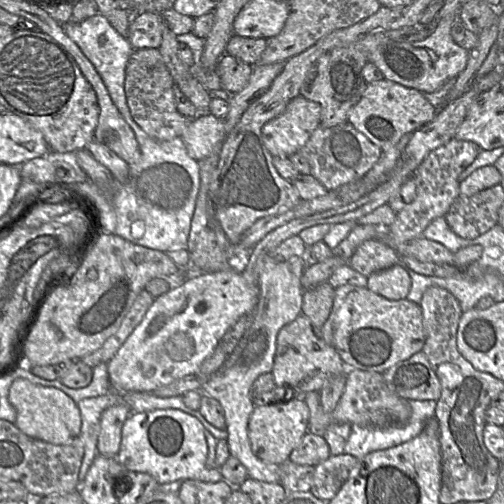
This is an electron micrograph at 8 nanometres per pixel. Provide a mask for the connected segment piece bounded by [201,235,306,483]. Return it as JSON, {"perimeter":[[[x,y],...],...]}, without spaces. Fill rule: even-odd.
{"perimeter":[[[294,235],[265,255],[258,278],[258,300],[248,328],[221,368],[202,380],[201,392],[217,399],[223,407],[230,455],[245,466],[249,478],[262,482],[280,483],[280,468],[279,464],[262,461],[251,449],[248,423],[255,406],[251,398],[251,386],[260,375],[272,372],[278,333],[284,325],[301,314],[305,290],[301,285],[305,250],[303,240],[299,235]]]}

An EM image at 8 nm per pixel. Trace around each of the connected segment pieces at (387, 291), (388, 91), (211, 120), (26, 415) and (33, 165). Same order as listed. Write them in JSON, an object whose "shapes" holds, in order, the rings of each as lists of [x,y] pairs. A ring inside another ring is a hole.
{"shapes":[[[[401,263],[370,274],[366,287],[372,292],[388,299],[406,299],[410,288],[411,278]]],[[[383,78],[367,84],[361,99],[348,111],[348,121],[383,151],[395,146],[403,135],[430,122],[437,112],[419,90]]],[[[209,112],[199,113],[189,123],[181,134],[188,155],[200,161],[214,151],[219,152],[220,146],[226,138],[226,131],[222,119],[218,119]]],[[[17,378],[9,388],[8,400],[16,410],[15,426],[30,437],[55,445],[64,445],[80,435],[81,414],[77,403],[58,388]]],[[[48,151],[19,166],[21,178],[29,178],[37,184],[49,182],[80,183],[88,177],[79,166],[76,152]]]]}

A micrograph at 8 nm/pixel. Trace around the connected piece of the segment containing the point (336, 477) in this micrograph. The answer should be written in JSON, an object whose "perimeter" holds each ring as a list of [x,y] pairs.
{"perimeter":[[[350,454],[330,455],[315,466],[311,489],[315,497],[329,502],[352,476],[359,459]]]}

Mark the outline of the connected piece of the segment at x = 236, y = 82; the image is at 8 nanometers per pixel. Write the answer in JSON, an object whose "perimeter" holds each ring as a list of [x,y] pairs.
{"perimeter":[[[223,54],[216,66],[221,86],[231,94],[241,91],[248,83],[254,66],[230,55]]]}

